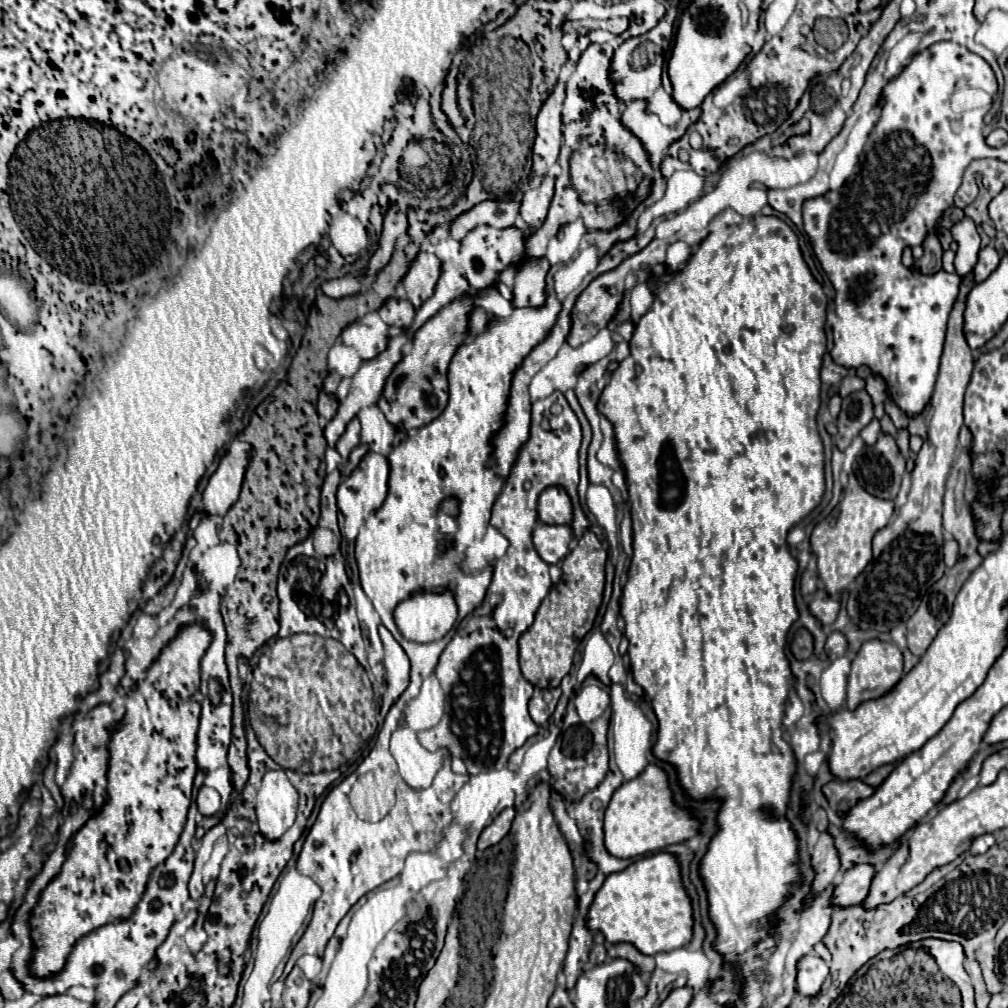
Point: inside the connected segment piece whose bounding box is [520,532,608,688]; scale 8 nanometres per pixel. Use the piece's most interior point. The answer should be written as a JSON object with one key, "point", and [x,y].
{"point":[547,648]}

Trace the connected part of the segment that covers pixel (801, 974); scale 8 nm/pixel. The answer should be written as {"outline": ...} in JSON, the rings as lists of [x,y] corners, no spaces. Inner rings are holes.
{"outline":[[[804,956],[798,964],[796,990],[802,996],[816,996],[828,976],[828,966],[820,956]]]}

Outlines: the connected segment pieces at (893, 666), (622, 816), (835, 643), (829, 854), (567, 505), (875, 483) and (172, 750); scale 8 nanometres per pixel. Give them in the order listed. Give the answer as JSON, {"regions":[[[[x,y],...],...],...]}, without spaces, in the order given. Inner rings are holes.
{"regions":[[[[868,640],[858,650],[856,658],[852,660],[852,670],[848,676],[848,694],[846,694],[846,706],[848,710],[856,710],[860,702],[878,698],[886,694],[902,676],[902,652],[892,642],[882,640]]],[[[648,764],[648,768],[634,780],[624,782],[612,796],[604,816],[604,844],[616,858],[636,858],[654,850],[664,850],[670,844],[686,842],[698,834],[698,820],[690,818],[684,808],[676,808],[668,788],[666,774]]],[[[832,632],[828,636],[828,640],[826,640],[826,654],[828,654],[828,658],[834,660],[834,658],[842,656],[846,650],[848,650],[846,636],[842,632]]],[[[828,832],[820,834],[820,838],[812,850],[812,866],[816,868],[812,894],[822,892],[828,884],[832,884],[840,876],[838,848],[834,846],[834,838]]],[[[560,486],[546,488],[538,498],[538,518],[546,524],[572,524],[574,510],[568,492]]],[[[882,434],[874,446],[866,446],[854,464],[854,474],[860,486],[872,496],[884,500],[896,498],[904,472],[906,460],[900,454],[894,438],[886,434]]],[[[184,626],[178,636],[160,652],[158,660],[146,670],[146,676],[138,682],[136,690],[128,694],[126,716],[110,740],[106,786],[108,802],[102,812],[90,818],[88,824],[74,836],[62,872],[40,894],[38,906],[32,914],[32,938],[36,946],[32,970],[36,976],[52,976],[60,972],[74,942],[84,934],[104,924],[130,918],[144,892],[150,872],[164,862],[178,844],[186,824],[186,814],[192,800],[192,780],[196,774],[194,750],[200,704],[194,696],[200,690],[200,660],[210,646],[210,640],[210,632],[202,626]]]]}

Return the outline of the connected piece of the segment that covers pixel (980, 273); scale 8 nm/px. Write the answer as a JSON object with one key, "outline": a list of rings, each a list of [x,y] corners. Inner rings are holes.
{"outline":[[[992,246],[982,248],[982,250],[980,250],[980,256],[978,256],[978,264],[976,264],[976,268],[974,268],[976,282],[986,280],[986,278],[996,270],[998,264],[1000,264],[1000,256],[998,256],[998,252],[996,252]]]}

